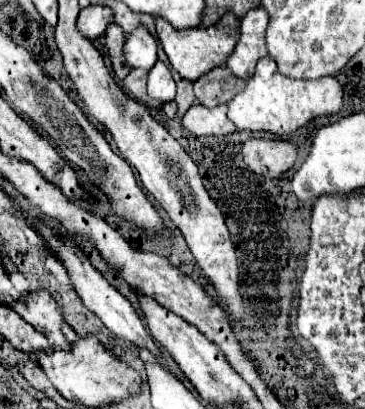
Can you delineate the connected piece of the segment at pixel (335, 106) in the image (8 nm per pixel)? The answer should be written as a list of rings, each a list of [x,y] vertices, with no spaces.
[[[270,56],[262,58],[256,68],[256,74],[246,84],[250,88],[244,88],[228,102],[228,118],[238,126],[238,130],[268,132],[276,138],[288,138],[310,120],[324,114],[336,114],[342,108],[344,92],[340,82],[332,76],[318,80],[294,80],[282,76]]]

